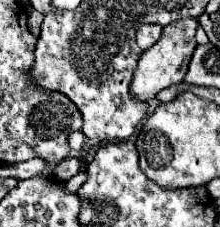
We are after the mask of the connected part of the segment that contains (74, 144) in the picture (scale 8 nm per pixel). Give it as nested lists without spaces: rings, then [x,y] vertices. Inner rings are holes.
[[[77,131],[77,133],[71,133],[69,135],[69,153],[71,155],[79,155],[81,151],[83,151],[83,143],[85,143],[85,135],[81,133],[81,131]]]

